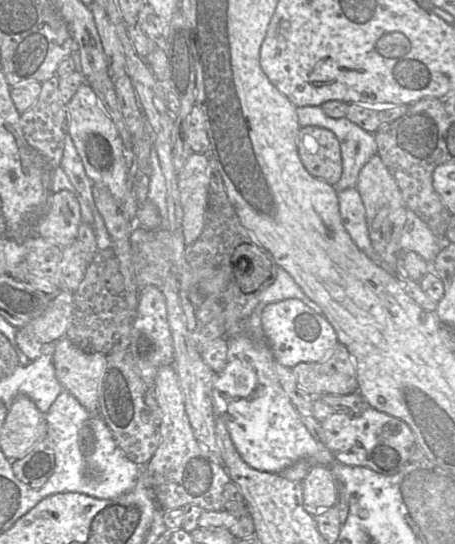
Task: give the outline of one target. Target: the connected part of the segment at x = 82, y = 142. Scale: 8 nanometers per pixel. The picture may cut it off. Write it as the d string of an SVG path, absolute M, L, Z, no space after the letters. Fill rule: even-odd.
M83 83L78 88L65 108L68 116L67 134L73 140L86 175L94 184L107 187L122 210L127 194L127 171L123 156L123 142L113 121L104 112L97 95L87 83Z

